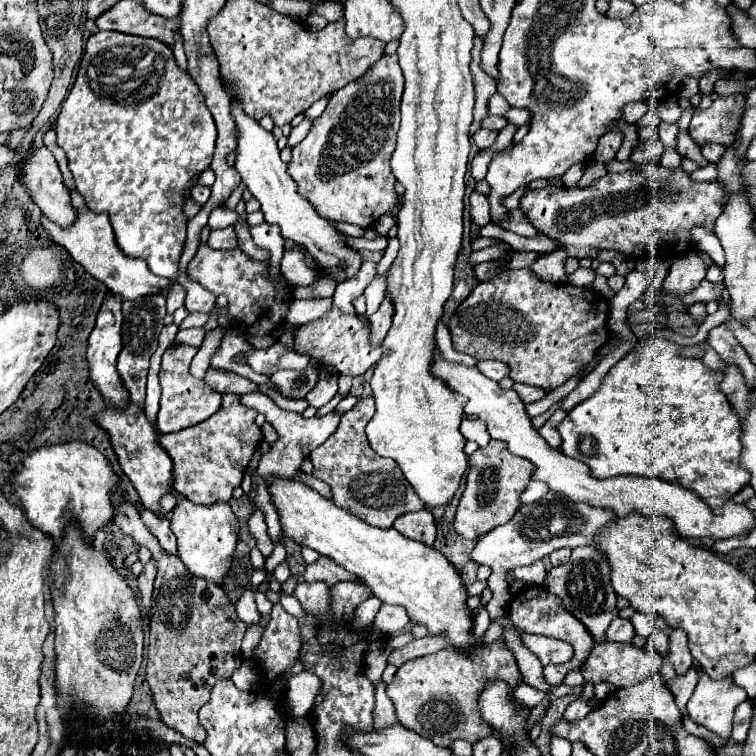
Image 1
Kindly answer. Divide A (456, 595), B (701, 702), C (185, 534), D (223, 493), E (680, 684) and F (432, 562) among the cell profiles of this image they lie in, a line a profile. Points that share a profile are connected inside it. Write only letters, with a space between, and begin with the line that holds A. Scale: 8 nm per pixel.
A F
B
C
D
E

